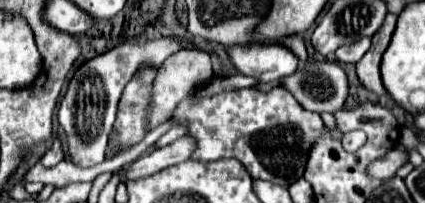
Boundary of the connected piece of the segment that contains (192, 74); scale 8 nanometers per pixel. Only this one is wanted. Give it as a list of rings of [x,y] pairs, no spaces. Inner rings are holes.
[[[181,50],[179,54],[173,54],[169,56],[161,66],[159,66],[159,74],[157,74],[157,80],[155,80],[155,90],[153,90],[153,124],[151,128],[167,122],[169,114],[175,110],[175,106],[191,92],[191,88],[195,88],[197,84],[205,84],[211,80],[213,76],[213,70],[211,70],[211,60],[209,60],[209,54],[205,50]]]

